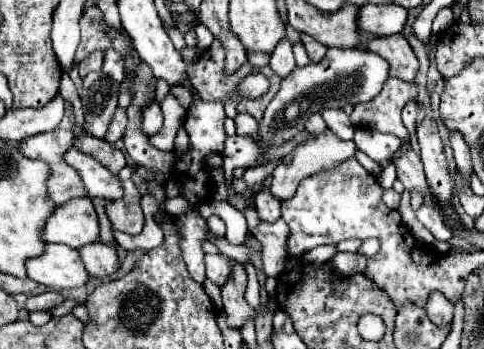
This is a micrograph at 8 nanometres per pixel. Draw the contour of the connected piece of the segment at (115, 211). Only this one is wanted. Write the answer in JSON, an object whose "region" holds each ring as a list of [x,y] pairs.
{"region":[[[123,181],[123,197],[107,199],[105,213],[111,221],[113,231],[123,231],[137,235],[143,229],[143,211],[141,211],[141,193],[133,185],[133,181]]]}

